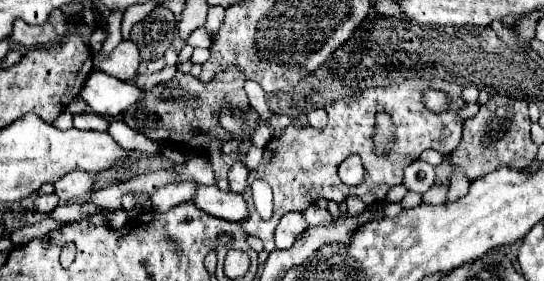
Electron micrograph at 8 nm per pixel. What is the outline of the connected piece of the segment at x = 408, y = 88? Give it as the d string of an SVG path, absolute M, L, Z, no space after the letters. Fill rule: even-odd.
M401 77L399 81L391 85L381 87L367 87L361 89L357 95L343 97L331 105L325 107L329 113L329 123L323 129L315 129L311 125L297 127L289 125L279 137L273 137L265 151L259 167L255 169L255 177L261 181L267 181L273 189L273 217L269 221L263 221L253 203L247 201L249 217L247 221L241 221L241 227L245 233L255 235L263 241L265 251L273 251L273 231L279 223L281 215L287 211L303 211L309 205L313 205L319 197L329 201L343 201L349 193L355 193L363 199L365 205L371 205L387 195L387 191L393 185L399 185L403 181L403 169L419 159L419 155L425 149L435 149L441 155L449 155L461 141L461 129L463 119L459 117L458 111L467 103L461 97L463 87L453 81L445 79L425 79L425 77ZM437 87L445 89L449 93L451 115L435 115L423 105L423 89ZM377 111L387 111L393 117L393 123L397 127L395 143L391 147L389 157L379 157L373 151L373 117ZM351 153L357 153L363 159L365 165L365 179L361 185L351 187L339 181L337 177L337 165Z

